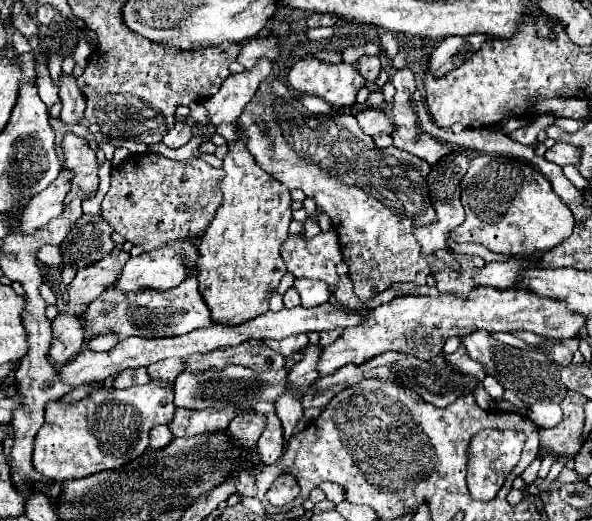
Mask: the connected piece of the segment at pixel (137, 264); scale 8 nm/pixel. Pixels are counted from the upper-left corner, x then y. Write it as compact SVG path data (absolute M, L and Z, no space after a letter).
M172 242L164 248L158 248L158 250L152 250L152 252L144 252L140 254L138 258L130 258L126 262L126 266L122 268L118 280L110 286L110 288L116 288L118 292L122 294L128 294L128 292L138 292L138 290L170 290L174 286L178 286L184 278L186 278L186 270L184 266L188 262L196 262L198 260L198 248L190 242Z

